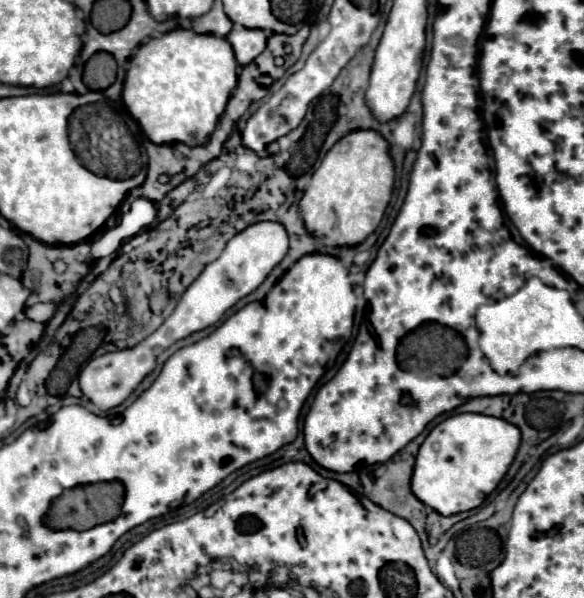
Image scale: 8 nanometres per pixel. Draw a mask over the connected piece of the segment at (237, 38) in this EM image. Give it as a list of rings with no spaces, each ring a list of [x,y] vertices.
[[[235,24],[233,30],[227,36],[229,44],[235,50],[235,58],[241,66],[247,66],[249,62],[253,62],[267,44],[267,34],[263,30],[249,30],[245,26]]]

